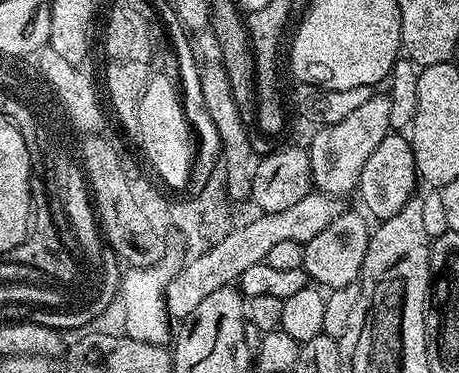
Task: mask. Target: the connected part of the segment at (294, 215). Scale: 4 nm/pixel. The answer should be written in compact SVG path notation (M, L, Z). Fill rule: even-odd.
M311 193L305 195L296 205L289 209L284 209L281 213L258 213L251 223L246 223L243 227L235 226L220 241L220 245L212 245L204 253L187 258L187 263L179 271L175 270L170 276L170 283L166 287L166 310L174 321L187 319L204 301L204 297L216 293L220 289L231 286L244 273L244 269L257 263L265 263L268 252L280 241L296 241L305 244L320 233L336 217L336 210L329 198L321 193Z

